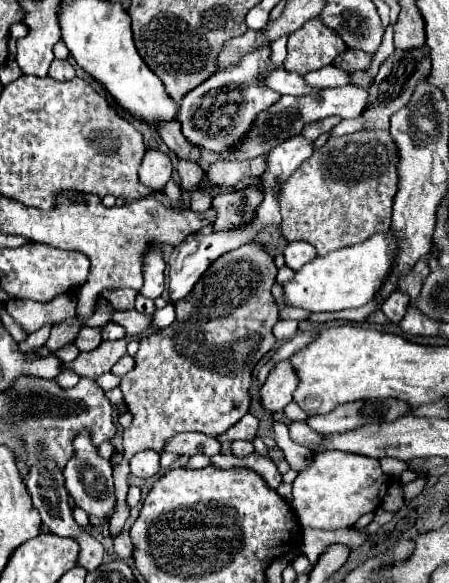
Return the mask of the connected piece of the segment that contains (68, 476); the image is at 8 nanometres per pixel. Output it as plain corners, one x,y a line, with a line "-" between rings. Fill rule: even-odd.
83,431
73,441
75,455
65,465
65,485
69,495
75,499
75,505
81,507
89,517
97,517
99,521
107,521
109,513
115,509
115,487
113,487
113,469
111,463
97,455
97,447
91,445
89,433

